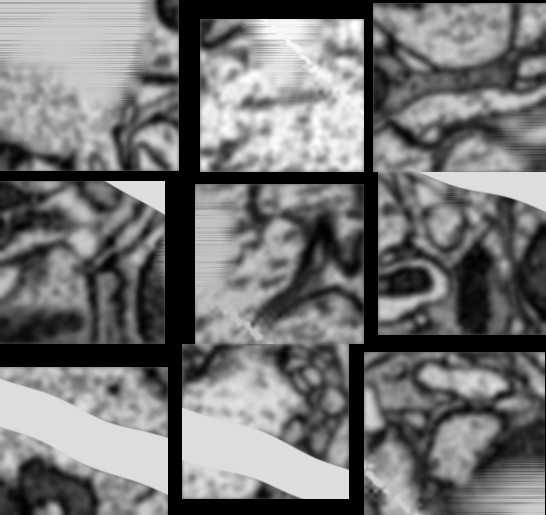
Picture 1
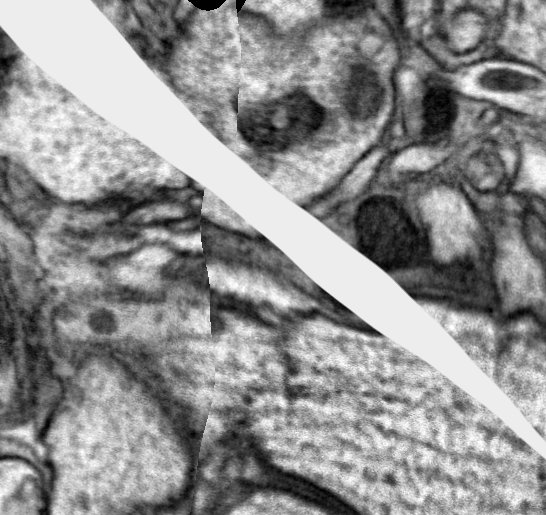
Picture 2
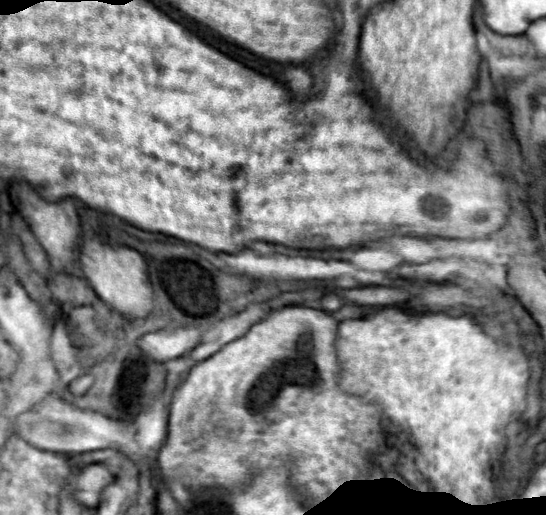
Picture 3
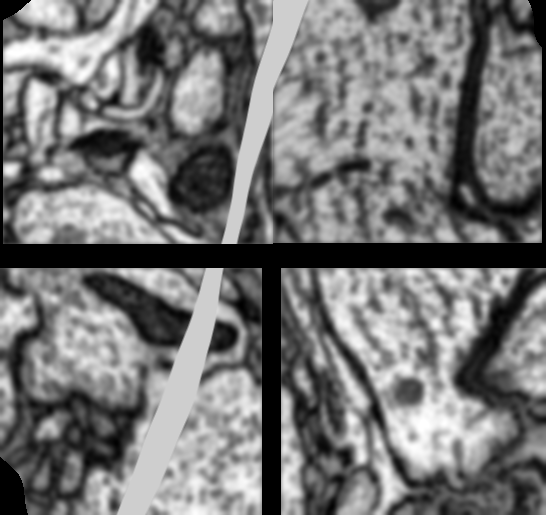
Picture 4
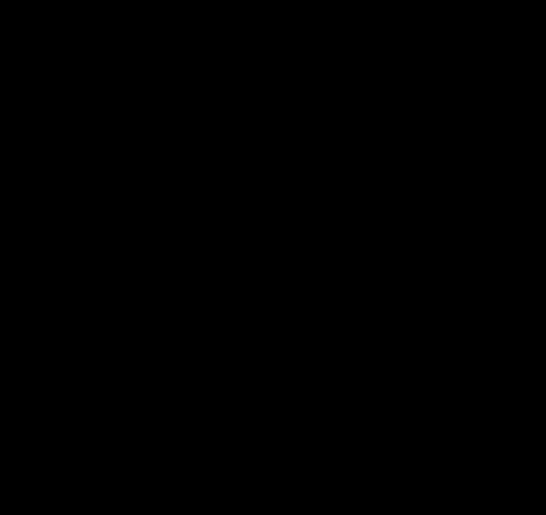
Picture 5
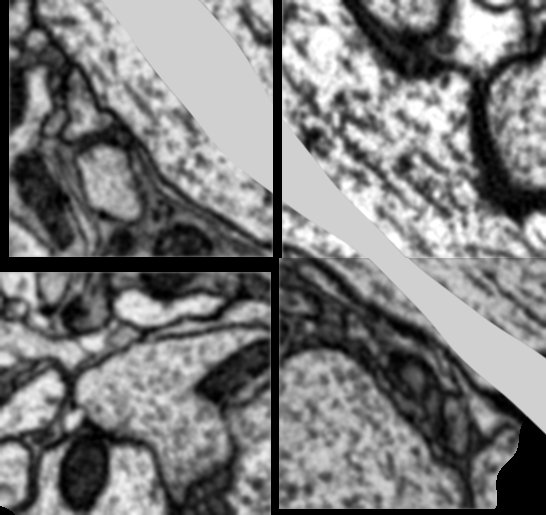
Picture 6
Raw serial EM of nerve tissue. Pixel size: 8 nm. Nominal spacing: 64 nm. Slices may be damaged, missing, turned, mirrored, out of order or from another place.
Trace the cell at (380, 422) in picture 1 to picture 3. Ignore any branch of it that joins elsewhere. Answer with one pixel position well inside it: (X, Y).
(35, 380)

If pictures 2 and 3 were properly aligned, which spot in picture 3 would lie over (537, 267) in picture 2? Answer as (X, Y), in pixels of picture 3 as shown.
(39, 237)

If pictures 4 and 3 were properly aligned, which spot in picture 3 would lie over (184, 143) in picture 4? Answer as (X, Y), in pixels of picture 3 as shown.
(154, 296)

